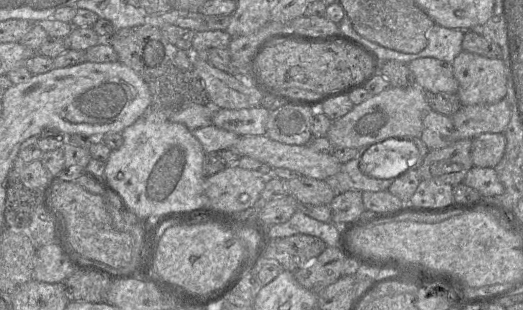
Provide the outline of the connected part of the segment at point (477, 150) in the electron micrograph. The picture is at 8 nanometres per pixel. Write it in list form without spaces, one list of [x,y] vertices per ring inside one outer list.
[[[483,133],[474,137],[471,143],[473,166],[494,168],[501,160],[505,146],[503,133]]]

